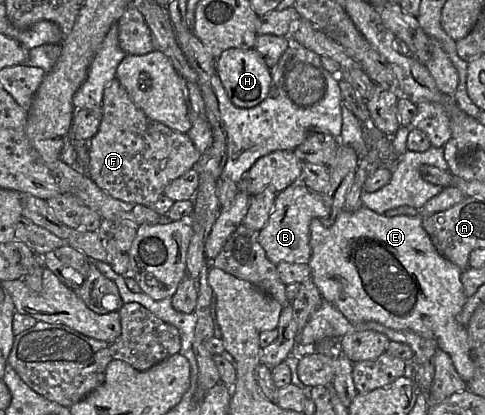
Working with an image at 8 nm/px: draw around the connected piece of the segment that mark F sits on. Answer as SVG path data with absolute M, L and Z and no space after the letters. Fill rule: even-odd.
M114 78L104 90L102 120L96 134L88 141L88 151L87 175L90 179L110 196L142 205L153 204L164 195L165 189L172 181L194 169L201 157L186 133L178 132L148 118L136 107L117 78Z

